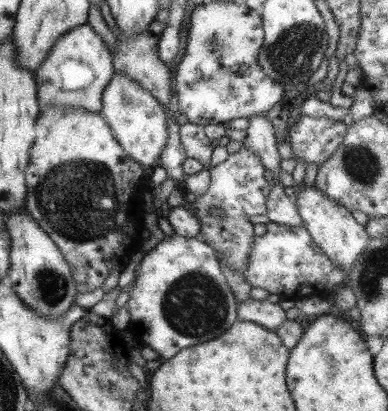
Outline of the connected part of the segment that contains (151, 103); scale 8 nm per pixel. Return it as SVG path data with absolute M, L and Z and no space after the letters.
M115 74L105 87L102 103L99 114L109 125L122 149L143 168L154 167L168 142L170 119L160 102L128 76Z

